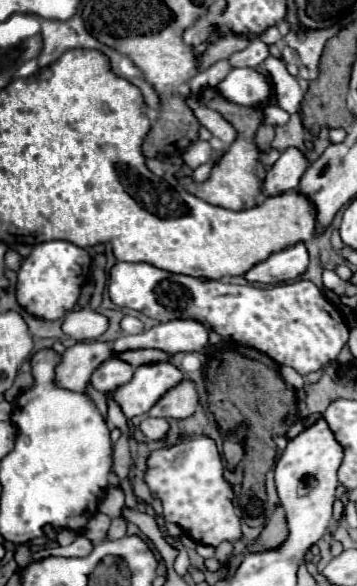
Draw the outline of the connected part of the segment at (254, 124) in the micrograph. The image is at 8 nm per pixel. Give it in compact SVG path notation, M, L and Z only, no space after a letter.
M206 89L204 93L198 95L200 101L206 103L206 107L220 111L238 131L238 139L230 145L230 149L226 151L226 155L214 165L212 175L208 181L204 183L194 183L190 179L190 185L186 185L184 189L200 199L204 199L206 203L224 207L224 209L232 209L232 211L244 211L250 207L258 205L258 197L262 193L262 185L264 185L264 177L266 177L266 165L262 161L262 153L254 141L256 137L256 129L260 127L260 123L264 121L264 113L258 107L238 107L236 103L230 103L228 99L222 99L222 95L216 93L216 89Z

